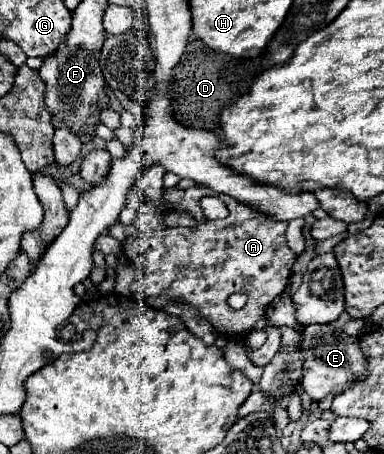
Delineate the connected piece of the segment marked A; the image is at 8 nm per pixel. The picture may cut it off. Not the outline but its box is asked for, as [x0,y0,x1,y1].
[125,195,297,337]

